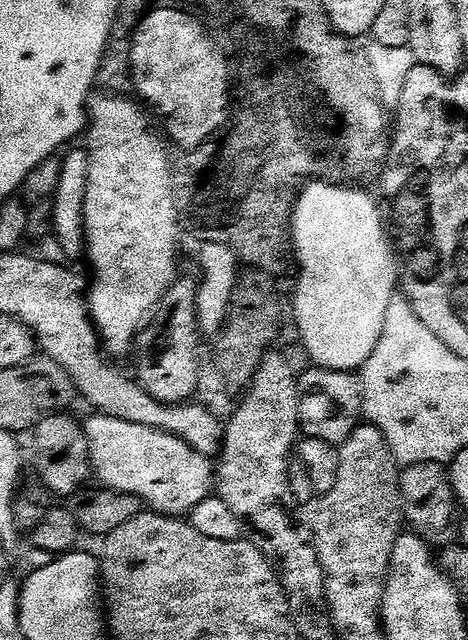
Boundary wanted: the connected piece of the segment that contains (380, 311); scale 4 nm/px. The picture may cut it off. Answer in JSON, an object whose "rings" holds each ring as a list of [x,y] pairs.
{"rings":[[[309,182],[304,185],[297,201],[296,210],[292,213],[292,247],[294,264],[300,267],[300,277],[296,280],[296,328],[300,331],[300,340],[308,351],[311,363],[318,368],[329,368],[339,372],[355,373],[363,369],[364,363],[374,354],[374,346],[378,346],[378,338],[382,338],[382,325],[386,322],[386,309],[393,296],[398,292],[398,273],[396,257],[392,254],[392,246],[388,243],[388,233],[384,231],[382,208],[375,199],[371,200],[360,186],[345,186],[331,182]]]}

